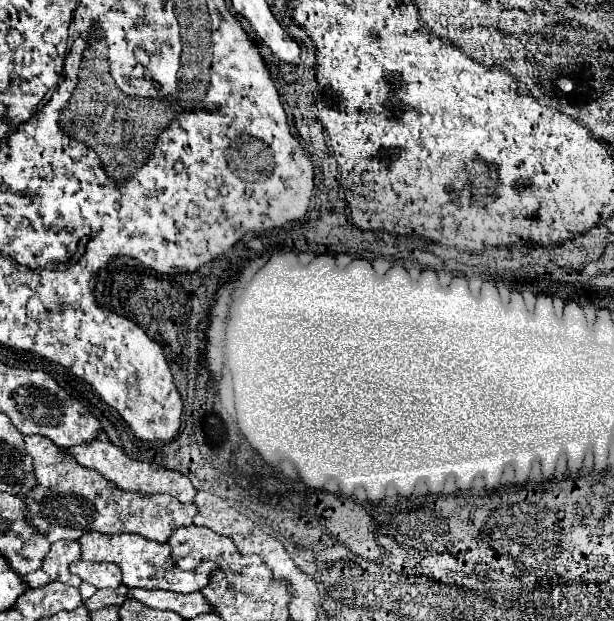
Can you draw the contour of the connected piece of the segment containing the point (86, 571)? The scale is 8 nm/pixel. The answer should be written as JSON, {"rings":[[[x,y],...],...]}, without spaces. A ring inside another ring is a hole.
{"rings":[[[77,560],[69,566],[73,574],[77,574],[83,582],[95,588],[111,588],[115,590],[121,584],[121,570],[109,562],[83,562]]]}

